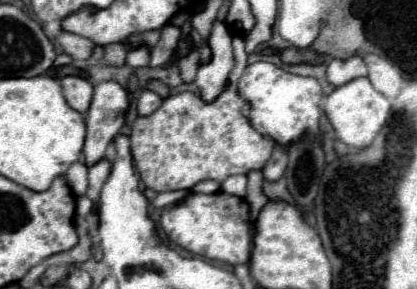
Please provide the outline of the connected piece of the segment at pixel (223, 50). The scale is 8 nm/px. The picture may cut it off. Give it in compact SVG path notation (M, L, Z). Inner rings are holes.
M214 21L214 27L208 35L208 47L212 51L212 57L208 63L200 65L196 73L196 85L204 101L212 101L214 97L218 97L232 71L234 53L232 53L232 35L228 25Z

